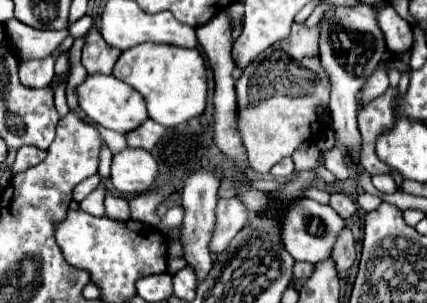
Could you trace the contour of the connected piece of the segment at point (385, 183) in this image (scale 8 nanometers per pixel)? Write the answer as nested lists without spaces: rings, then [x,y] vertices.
[[[383,174],[383,176],[373,176],[373,186],[375,186],[375,190],[381,192],[381,194],[393,194],[393,192],[397,190],[393,178],[389,178],[389,176],[385,176],[385,174]]]

